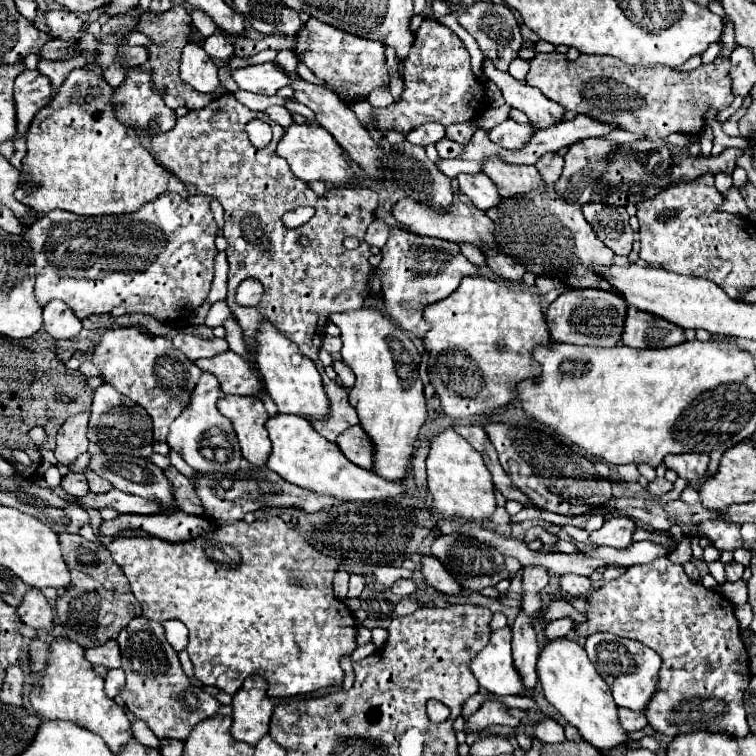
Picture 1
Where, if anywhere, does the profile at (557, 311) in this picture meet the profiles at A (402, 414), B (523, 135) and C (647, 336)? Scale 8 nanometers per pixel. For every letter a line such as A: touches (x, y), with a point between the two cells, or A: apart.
A: apart
B: apart
C: touches (623, 323)

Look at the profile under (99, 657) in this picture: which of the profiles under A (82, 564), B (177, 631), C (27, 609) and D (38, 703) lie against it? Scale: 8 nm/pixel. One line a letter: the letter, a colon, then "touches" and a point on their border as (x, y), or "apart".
A: touches (100, 644)
B: apart
C: apart
D: touches (87, 659)

